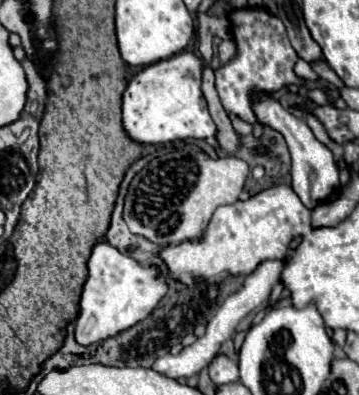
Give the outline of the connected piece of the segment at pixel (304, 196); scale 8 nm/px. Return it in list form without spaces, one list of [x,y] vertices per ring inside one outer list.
[[[251,93],[251,101],[253,101],[253,113],[255,113],[257,123],[271,127],[285,137],[289,151],[291,151],[291,159],[293,159],[293,167],[291,167],[293,191],[299,195],[299,199],[309,209],[315,209],[319,203],[323,203],[327,199],[327,195],[333,191],[333,187],[339,185],[339,169],[335,165],[333,153],[321,141],[317,141],[317,137],[313,135],[311,127],[307,125],[305,119],[299,119],[293,113],[289,113],[269,93]]]

